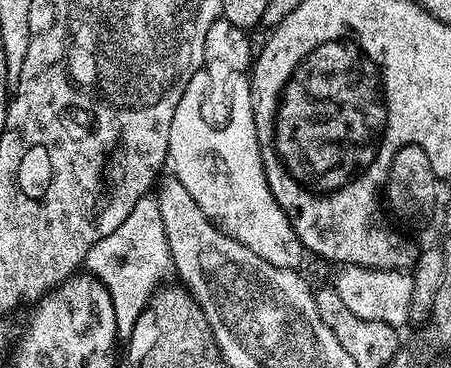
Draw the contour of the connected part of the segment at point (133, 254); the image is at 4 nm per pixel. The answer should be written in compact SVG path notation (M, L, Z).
M147 197L136 201L136 209L108 237L96 241L86 255L85 270L94 275L108 289L112 309L116 309L116 329L119 340L129 340L140 313L150 304L150 299L163 286L166 270L171 270L168 237L164 237L164 221L160 221L157 198Z

